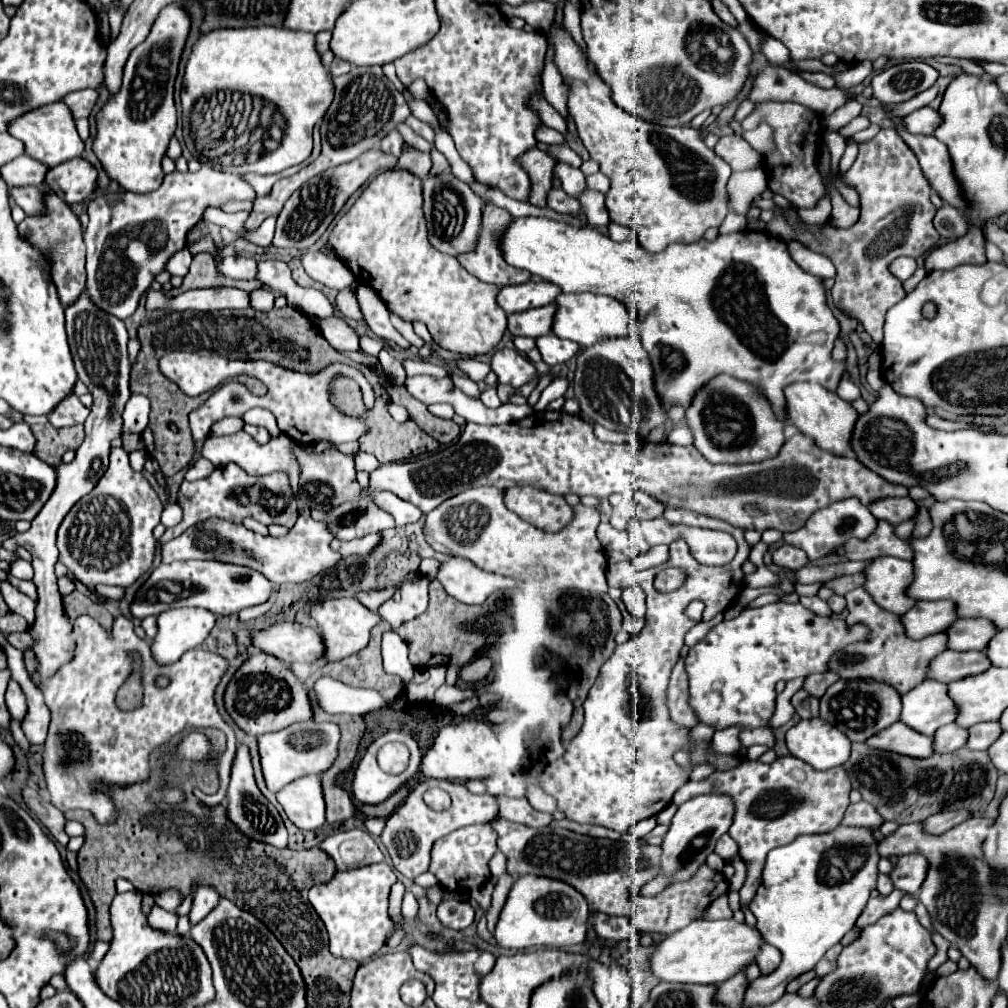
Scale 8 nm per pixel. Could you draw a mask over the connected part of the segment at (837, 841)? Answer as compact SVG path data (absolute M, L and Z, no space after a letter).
M839 825L829 833L799 835L799 839L775 847L767 855L763 883L749 909L757 917L757 927L765 941L781 951L783 961L773 973L749 983L743 1007L779 1001L789 981L813 969L825 951L853 929L877 885L877 863L881 857L873 831Z

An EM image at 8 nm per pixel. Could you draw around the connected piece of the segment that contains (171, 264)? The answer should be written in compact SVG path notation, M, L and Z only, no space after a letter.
M181 249L179 253L175 253L175 255L167 261L165 271L171 273L171 275L185 277L187 271L189 271L189 265L191 265L191 253L189 253L189 249Z

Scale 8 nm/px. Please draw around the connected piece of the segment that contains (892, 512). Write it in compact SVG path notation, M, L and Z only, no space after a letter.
M893 497L893 499L879 499L869 505L869 511L875 515L875 519L883 519L897 527L899 523L915 517L917 503L911 497Z

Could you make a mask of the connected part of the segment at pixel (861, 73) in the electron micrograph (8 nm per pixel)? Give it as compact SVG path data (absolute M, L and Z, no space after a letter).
M871 61L857 63L857 65L851 67L849 71L845 71L845 73L837 73L837 75L835 75L837 87L847 89L847 87L859 85L859 83L863 83L863 79L865 79L867 75L871 75L871 71L873 71L873 63L871 63Z

